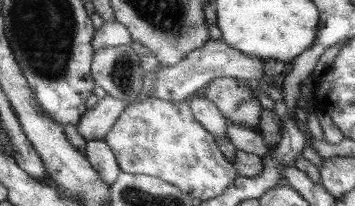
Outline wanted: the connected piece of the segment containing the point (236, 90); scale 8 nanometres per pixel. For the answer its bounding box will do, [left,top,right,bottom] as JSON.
[205,77,263,129]

